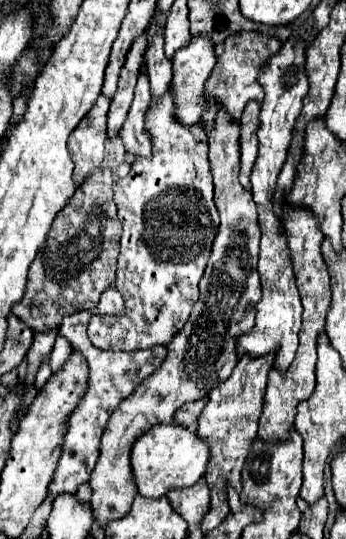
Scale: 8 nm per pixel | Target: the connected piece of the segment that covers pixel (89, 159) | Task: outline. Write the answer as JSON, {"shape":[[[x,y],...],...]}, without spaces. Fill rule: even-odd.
{"shape":[[[98,96],[90,114],[86,114],[86,118],[82,118],[82,122],[70,134],[68,150],[72,160],[84,160],[84,178],[102,164],[108,106],[110,106],[110,98]]]}

